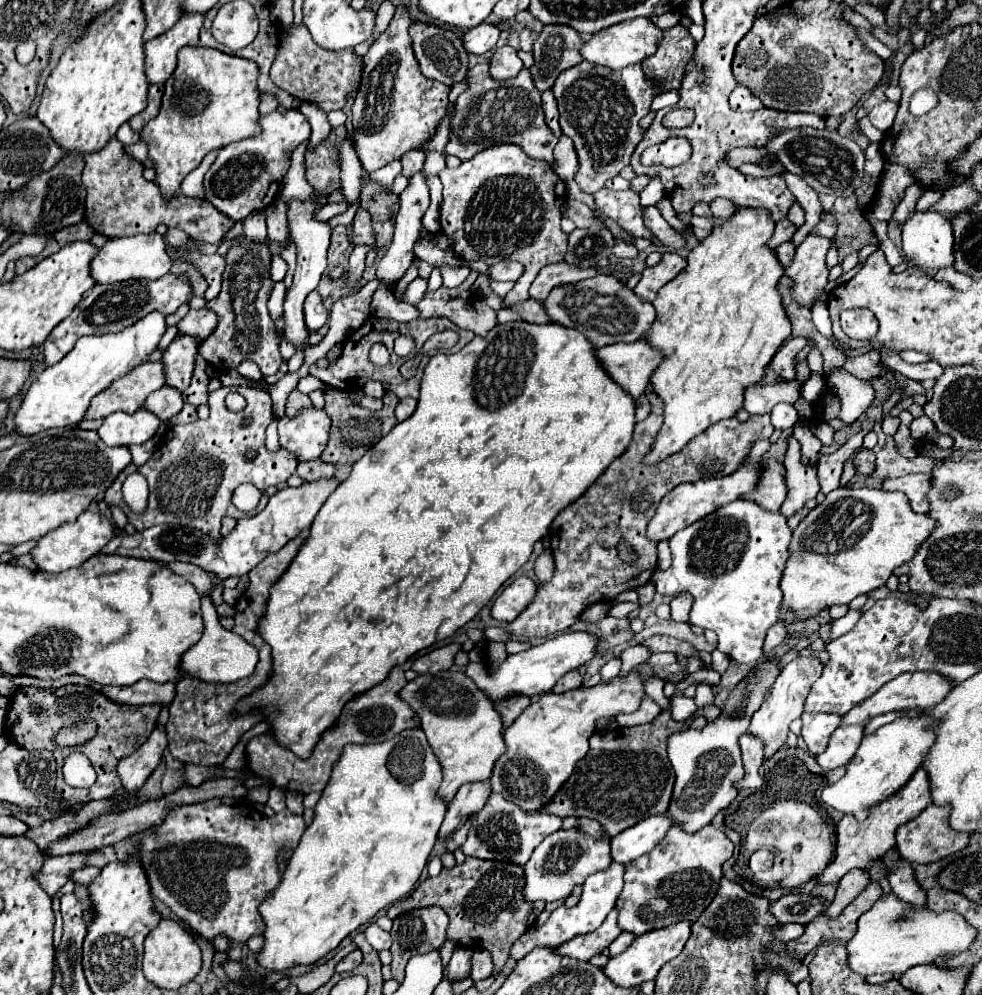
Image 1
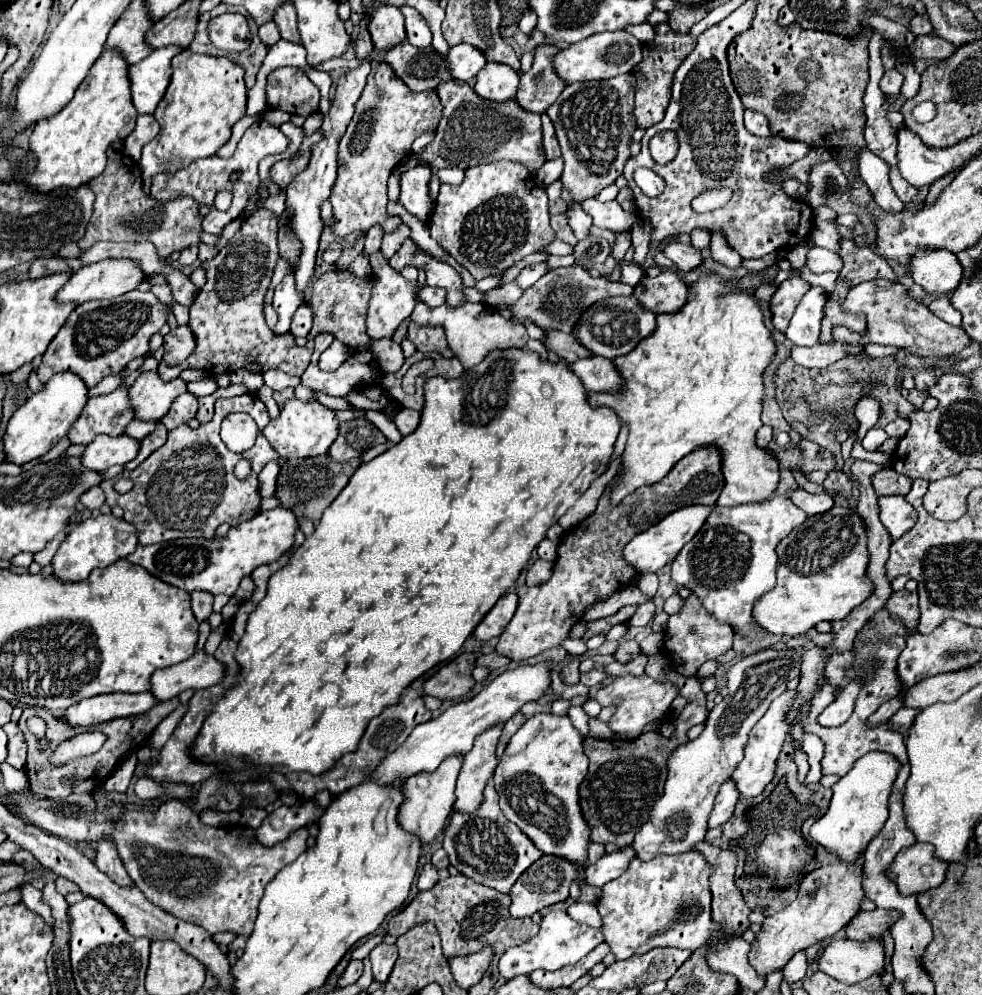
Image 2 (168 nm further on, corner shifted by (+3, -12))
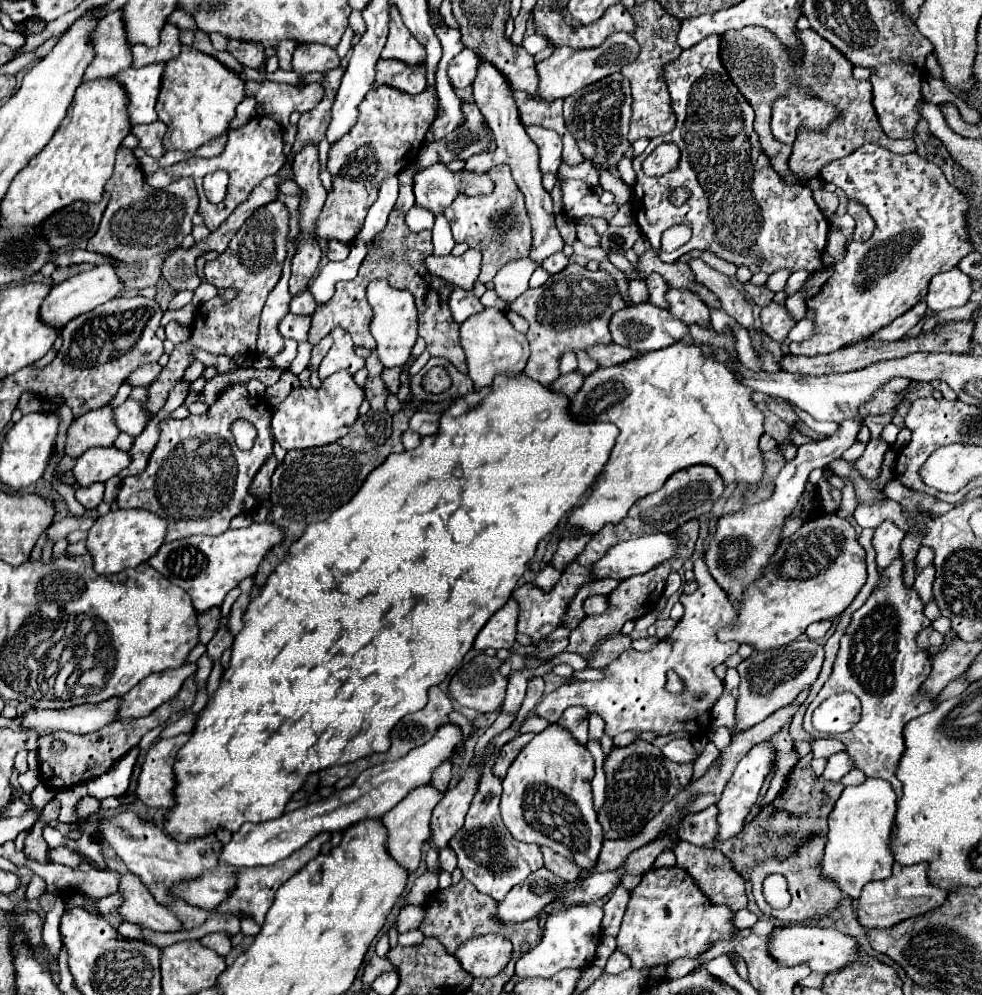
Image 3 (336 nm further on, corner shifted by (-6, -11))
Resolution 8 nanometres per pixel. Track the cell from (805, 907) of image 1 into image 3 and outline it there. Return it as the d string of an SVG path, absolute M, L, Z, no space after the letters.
M741 909L741 911L735 913L735 927L739 927L739 929L753 927L757 921L759 921L759 917L749 909Z

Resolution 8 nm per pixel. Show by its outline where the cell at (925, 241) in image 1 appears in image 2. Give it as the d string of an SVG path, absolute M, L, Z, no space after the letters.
M920 250L912 258L912 280L932 296L946 296L962 280L962 266L948 250Z

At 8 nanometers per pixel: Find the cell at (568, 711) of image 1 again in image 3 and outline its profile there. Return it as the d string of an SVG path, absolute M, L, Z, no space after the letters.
M551 723L517 755L503 779L501 815L515 839L549 847L579 865L581 873L595 869L603 833L593 809L591 779L595 761L565 727Z

